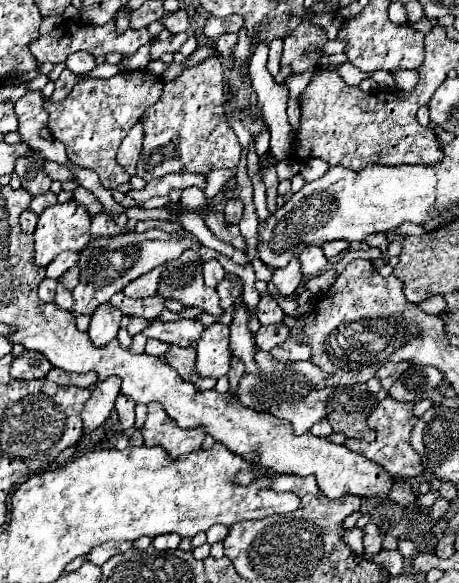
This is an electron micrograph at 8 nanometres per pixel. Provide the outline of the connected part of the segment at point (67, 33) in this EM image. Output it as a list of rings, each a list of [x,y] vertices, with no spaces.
[[[72,21],[69,25],[64,25],[64,29],[59,26],[54,29],[50,35],[38,37],[36,41],[32,41],[32,43],[30,43],[30,53],[36,57],[38,63],[50,62],[52,64],[58,64],[65,62],[68,55],[70,55],[70,53],[76,53],[76,51],[88,51],[88,53],[92,53],[94,57],[106,55],[106,53],[110,53],[110,51],[118,51],[118,53],[122,53],[122,55],[132,55],[132,51],[136,51],[136,49],[138,49],[142,43],[146,43],[146,41],[152,41],[152,37],[148,35],[146,29],[138,29],[138,31],[128,29],[126,33],[116,35],[116,25],[114,25],[114,21],[108,21],[108,23],[102,25],[102,27],[91,23],[86,24],[82,21],[79,21],[79,23]]]

